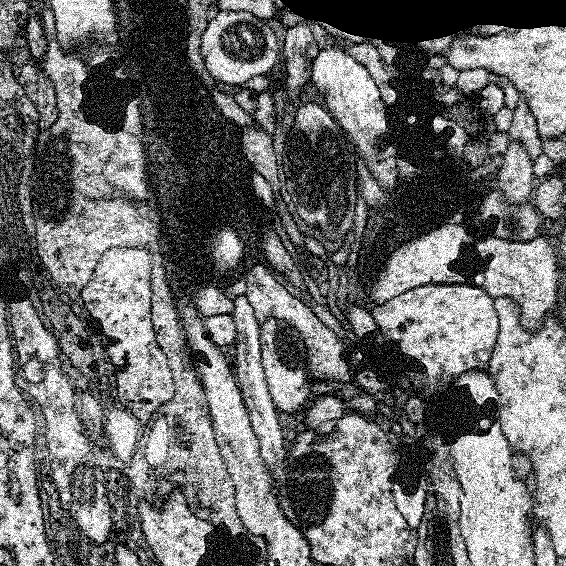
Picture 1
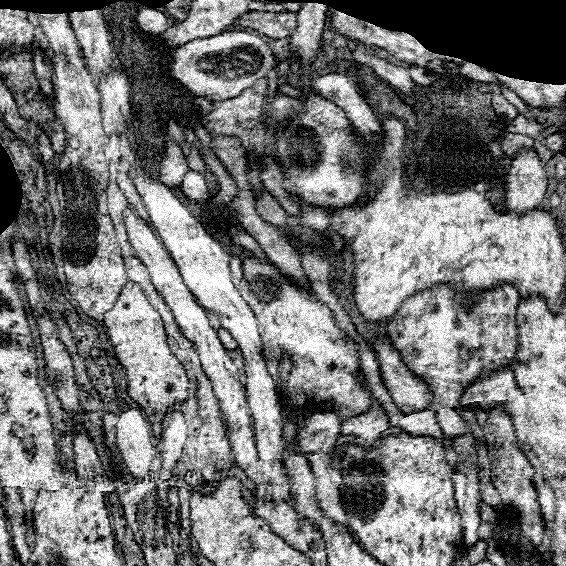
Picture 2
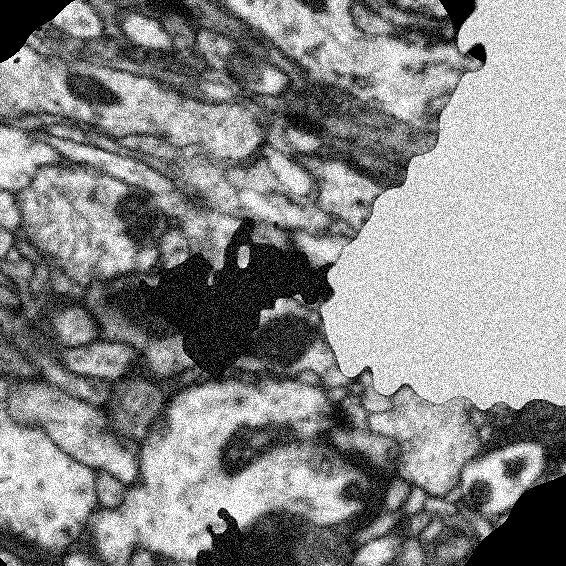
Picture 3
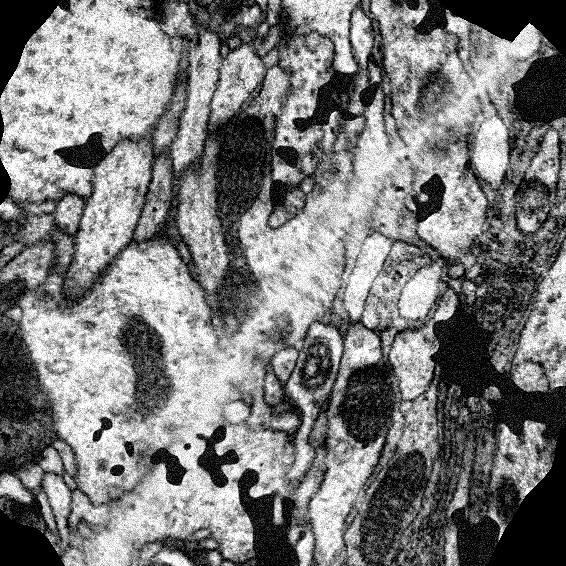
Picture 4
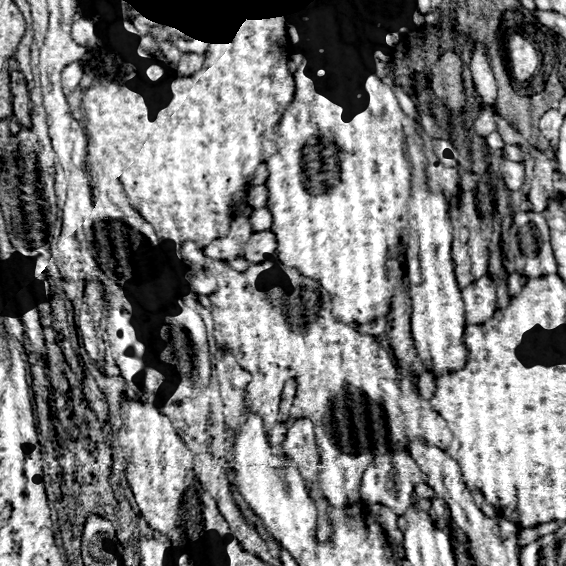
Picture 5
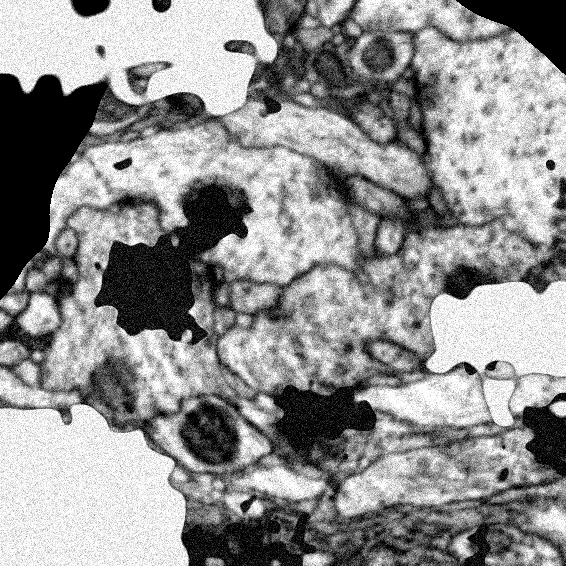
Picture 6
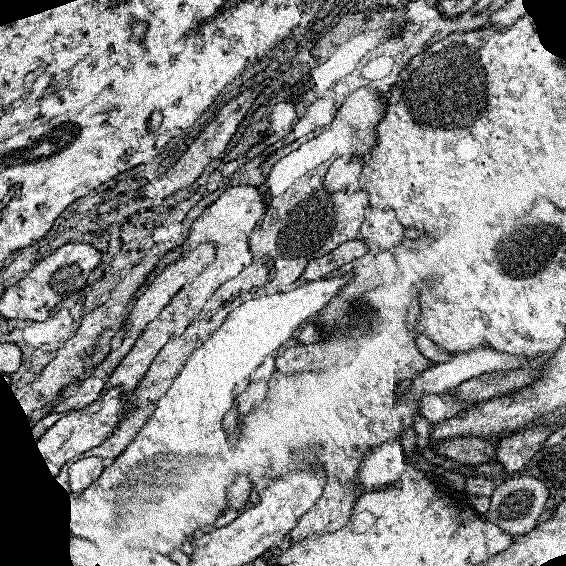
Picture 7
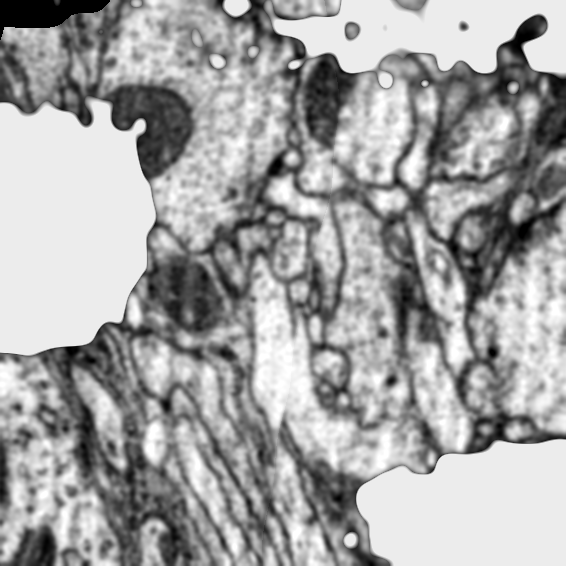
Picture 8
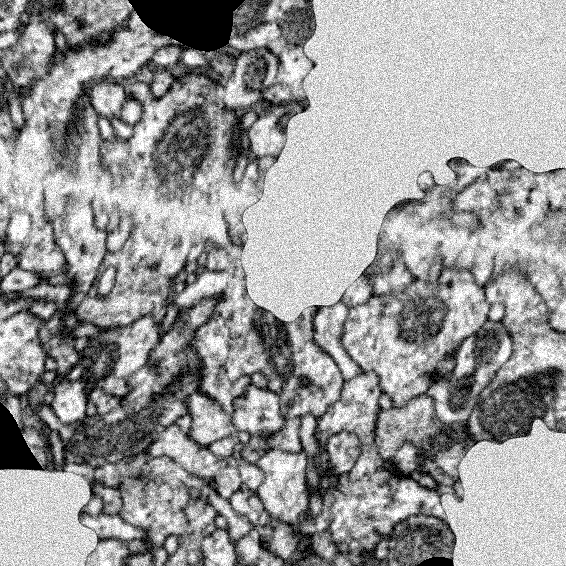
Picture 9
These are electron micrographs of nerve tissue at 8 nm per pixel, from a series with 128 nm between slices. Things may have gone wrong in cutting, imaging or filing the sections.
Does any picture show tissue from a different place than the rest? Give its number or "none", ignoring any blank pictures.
9

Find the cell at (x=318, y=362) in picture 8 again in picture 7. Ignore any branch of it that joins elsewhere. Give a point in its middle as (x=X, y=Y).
(x=251, y=399)

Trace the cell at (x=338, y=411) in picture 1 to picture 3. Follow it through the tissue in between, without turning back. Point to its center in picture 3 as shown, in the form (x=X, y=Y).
(x=173, y=251)

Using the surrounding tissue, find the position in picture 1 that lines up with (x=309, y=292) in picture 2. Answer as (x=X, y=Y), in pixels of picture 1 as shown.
(x=307, y=288)

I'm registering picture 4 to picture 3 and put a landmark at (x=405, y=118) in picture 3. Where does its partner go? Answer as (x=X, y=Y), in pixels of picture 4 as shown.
(x=517, y=360)

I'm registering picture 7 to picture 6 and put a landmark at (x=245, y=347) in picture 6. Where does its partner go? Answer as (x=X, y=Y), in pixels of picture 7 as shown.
(x=374, y=229)

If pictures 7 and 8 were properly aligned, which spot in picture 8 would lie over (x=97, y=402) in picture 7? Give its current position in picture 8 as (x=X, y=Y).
(x=286, y=532)

